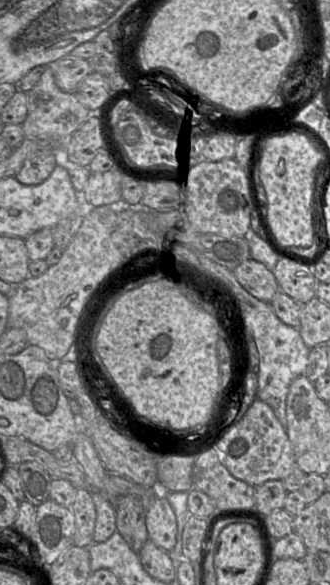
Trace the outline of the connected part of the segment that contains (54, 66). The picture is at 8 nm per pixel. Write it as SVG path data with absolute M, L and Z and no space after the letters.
M71 54L62 57L61 59L49 64L49 65L42 65L46 67L50 67L54 78L55 82L58 85L58 87L68 93L75 93L78 85L80 82L91 72L93 72L88 60L80 58L80 57L74 57Z

